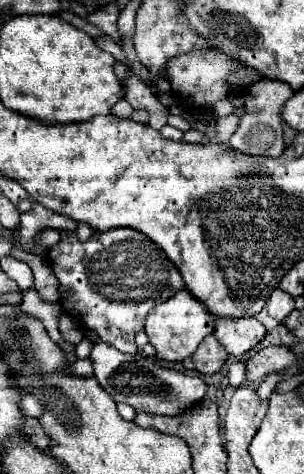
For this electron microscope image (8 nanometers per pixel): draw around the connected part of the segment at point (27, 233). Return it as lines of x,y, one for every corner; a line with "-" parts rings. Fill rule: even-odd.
32,206
32,210
24,212
20,216
20,240
24,250
30,252
30,242
32,238
44,230
44,228
56,228
56,230
74,230
76,222
68,220
64,216
58,216
54,212
50,212
44,206

